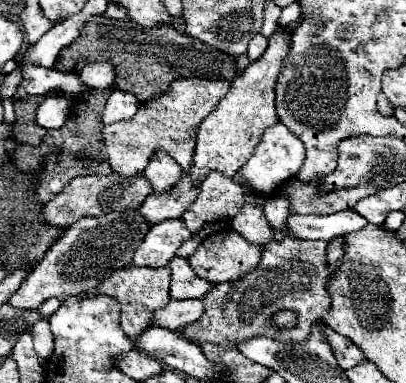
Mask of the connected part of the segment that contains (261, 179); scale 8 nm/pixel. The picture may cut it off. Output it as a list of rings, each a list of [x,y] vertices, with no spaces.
[[[276,123],[272,127],[268,127],[260,139],[260,143],[254,149],[254,155],[250,157],[250,161],[234,175],[236,183],[246,183],[250,185],[256,193],[264,193],[264,195],[272,195],[274,189],[288,181],[290,177],[296,175],[296,171],[300,169],[302,161],[304,161],[304,143],[292,133],[288,131],[288,127],[284,127],[284,123]]]

